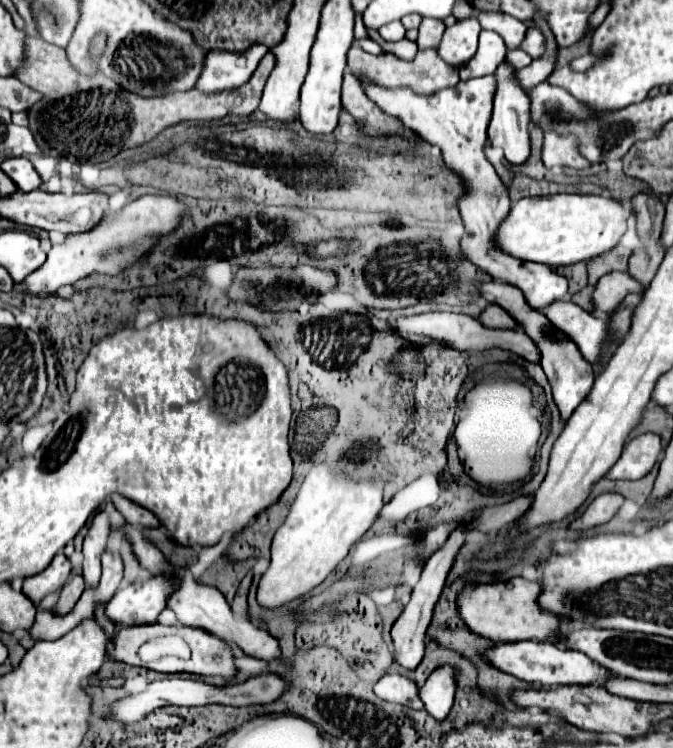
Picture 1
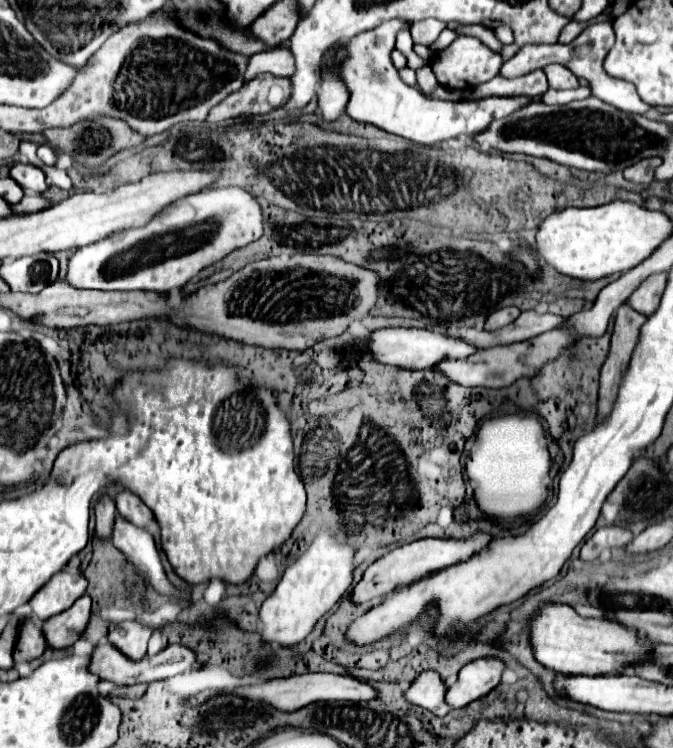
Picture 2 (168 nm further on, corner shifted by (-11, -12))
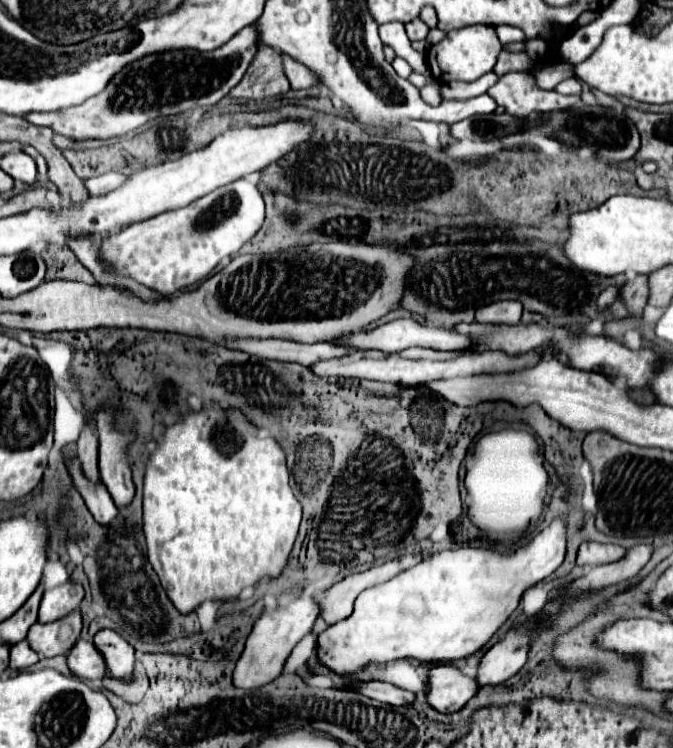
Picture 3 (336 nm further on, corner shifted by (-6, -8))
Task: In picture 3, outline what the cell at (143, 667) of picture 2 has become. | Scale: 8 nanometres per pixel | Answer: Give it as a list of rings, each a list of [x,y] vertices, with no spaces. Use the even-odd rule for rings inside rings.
[[[77,640],[67,656],[67,666],[71,672],[75,672],[75,676],[85,678],[85,680],[95,680],[95,678],[107,676],[103,658],[99,658],[99,652],[97,652],[97,648],[93,648],[93,642]]]

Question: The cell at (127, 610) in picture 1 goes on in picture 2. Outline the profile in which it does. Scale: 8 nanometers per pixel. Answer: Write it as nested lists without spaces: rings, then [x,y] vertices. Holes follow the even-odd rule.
[[[124,620],[110,628],[108,640],[120,648],[126,656],[140,660],[148,650],[148,640],[152,636],[152,628],[138,620]]]

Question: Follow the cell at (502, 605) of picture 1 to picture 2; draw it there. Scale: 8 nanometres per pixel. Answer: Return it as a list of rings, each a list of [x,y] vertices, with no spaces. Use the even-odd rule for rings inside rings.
[[[542,602],[532,620],[528,622],[530,628],[530,646],[534,658],[548,670],[564,672],[564,674],[608,674],[608,672],[622,672],[620,660],[632,660],[632,656],[640,656],[644,646],[638,644],[636,632],[628,632],[612,620],[600,618],[584,618],[568,604],[554,604]]]

